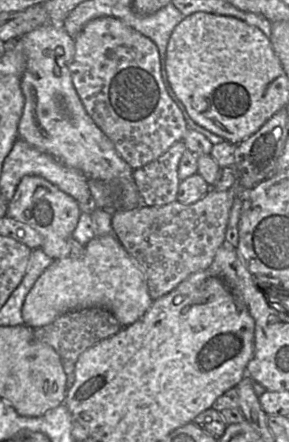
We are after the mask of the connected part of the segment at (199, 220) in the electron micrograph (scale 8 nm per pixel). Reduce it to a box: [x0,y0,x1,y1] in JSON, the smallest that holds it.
[112,183,246,300]

